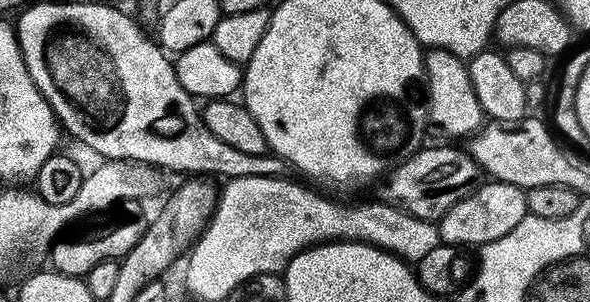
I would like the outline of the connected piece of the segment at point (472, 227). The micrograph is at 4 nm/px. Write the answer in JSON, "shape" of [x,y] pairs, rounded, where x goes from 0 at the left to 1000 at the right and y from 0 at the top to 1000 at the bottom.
{"shape":[[[831,596],[822,606],[812,606],[797,646],[773,669],[773,682],[761,689],[751,709],[749,725],[741,732],[739,752],[751,811],[805,808],[805,815],[815,815],[841,788],[854,788],[861,762],[881,748],[881,735],[895,709],[890,632],[846,596]]]}

